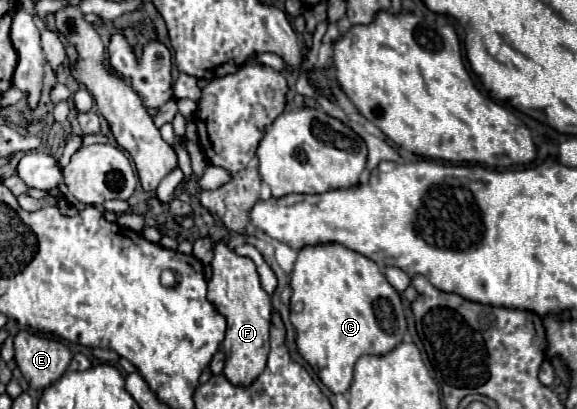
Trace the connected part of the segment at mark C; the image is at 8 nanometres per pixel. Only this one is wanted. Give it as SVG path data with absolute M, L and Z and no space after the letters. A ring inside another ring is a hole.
M343 245L303 247L291 273L291 323L297 331L299 355L313 367L323 385L331 393L347 393L353 381L353 365L361 355L387 355L393 351L407 331L407 321L399 293L389 285L383 271L371 259L345 249Z

